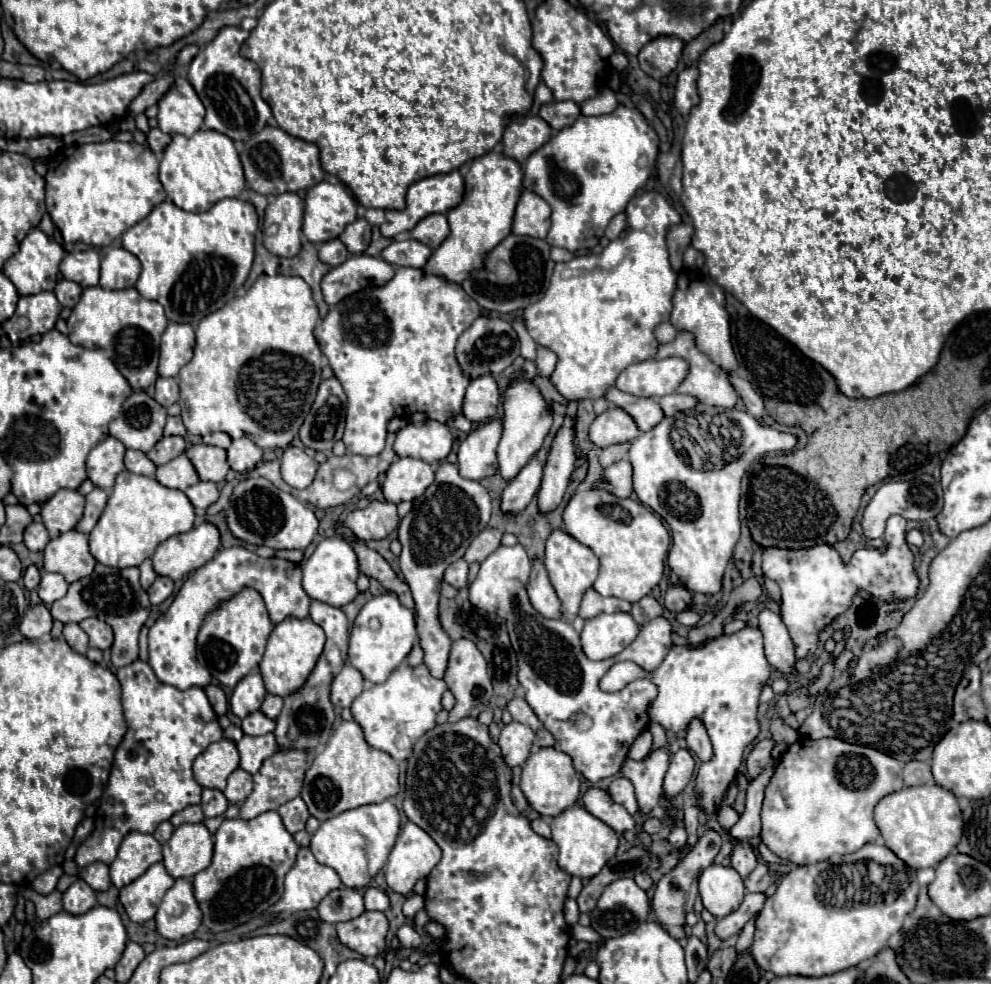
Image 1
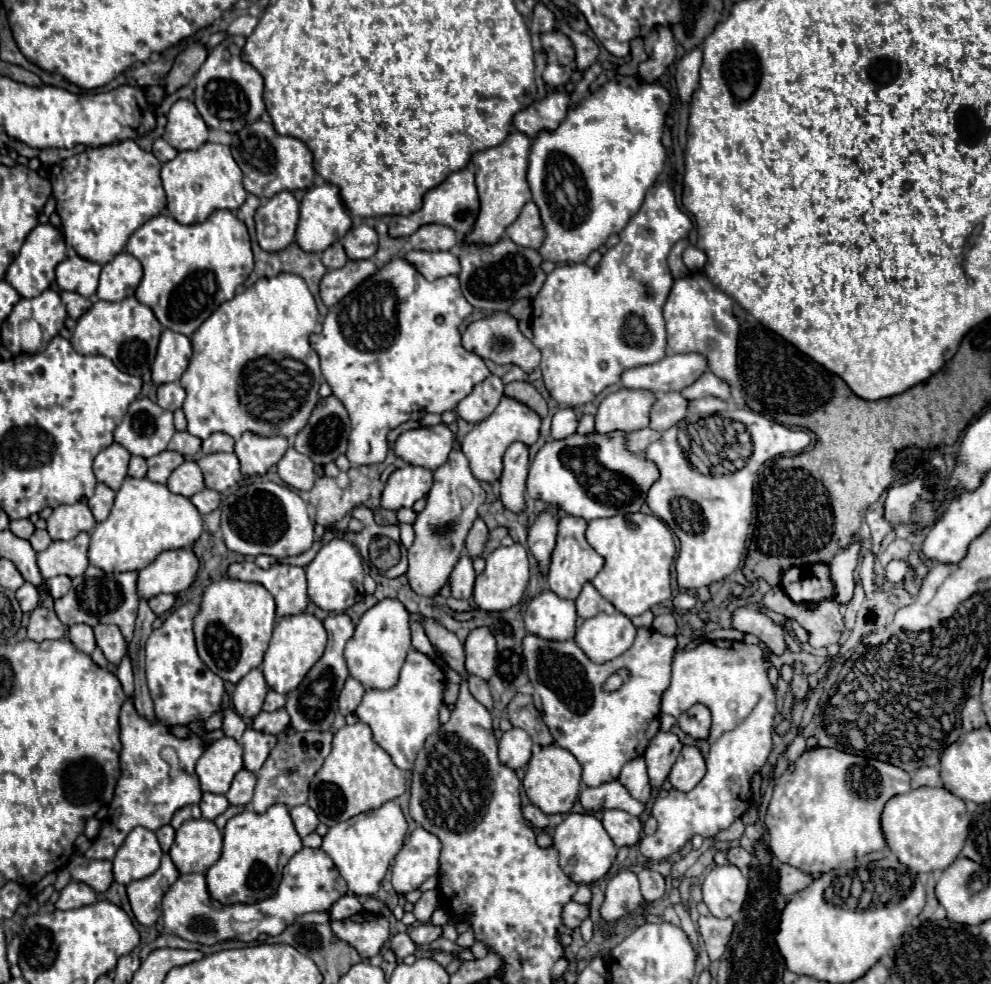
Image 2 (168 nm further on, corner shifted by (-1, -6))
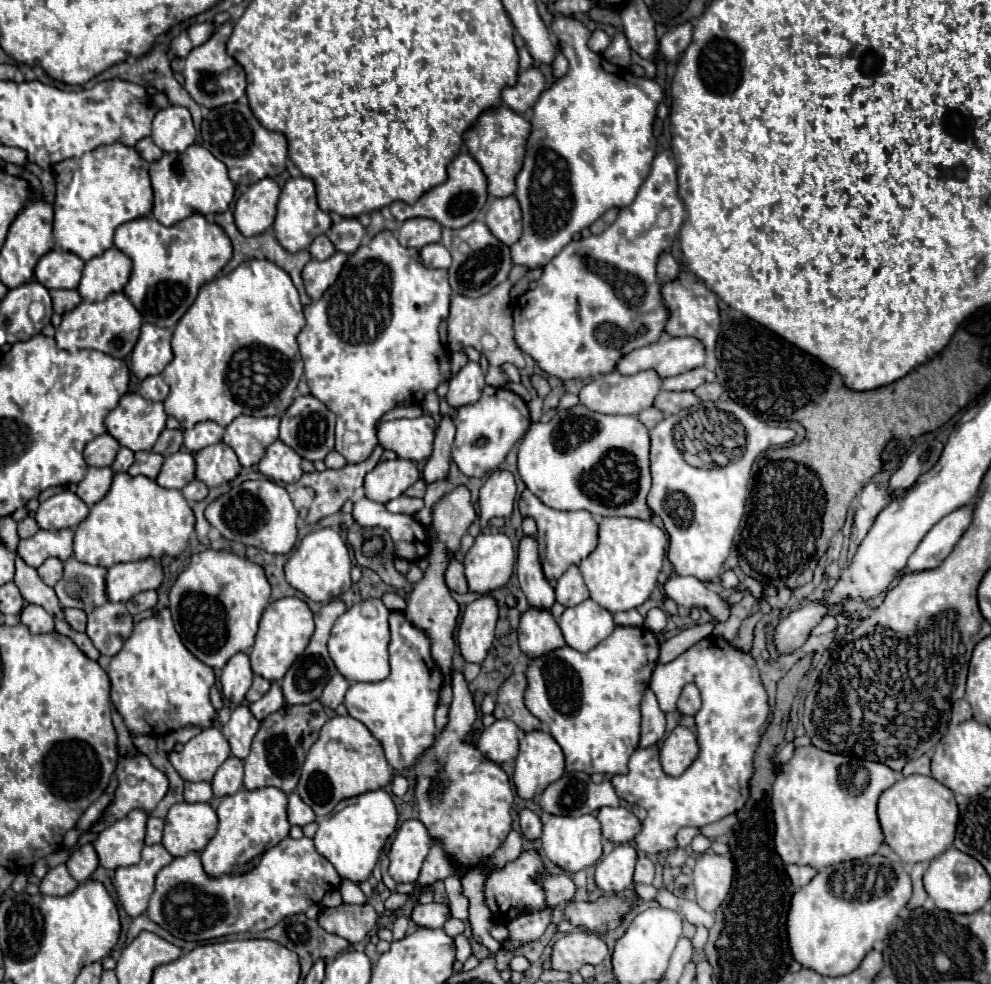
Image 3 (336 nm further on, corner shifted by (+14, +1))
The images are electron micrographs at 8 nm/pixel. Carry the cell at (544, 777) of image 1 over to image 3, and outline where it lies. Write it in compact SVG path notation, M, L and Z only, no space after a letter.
M543 730L527 732L515 758L513 784L523 800L537 798L565 772L565 758L559 744Z

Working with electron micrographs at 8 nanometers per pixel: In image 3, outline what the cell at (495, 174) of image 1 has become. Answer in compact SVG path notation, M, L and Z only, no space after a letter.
M499 106L483 112L467 136L463 136L467 152L479 162L481 170L485 172L489 196L505 198L515 192L515 174L521 170L529 130L531 124L521 114L515 114L507 106Z

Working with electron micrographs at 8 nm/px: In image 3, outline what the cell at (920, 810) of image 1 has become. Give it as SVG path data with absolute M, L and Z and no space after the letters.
M917 774L899 778L891 788L887 788L879 798L877 814L885 844L889 844L889 848L907 864L933 860L945 852L953 844L959 818L953 792L935 778Z

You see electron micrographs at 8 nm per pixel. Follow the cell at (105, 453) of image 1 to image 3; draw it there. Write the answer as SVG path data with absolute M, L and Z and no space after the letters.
M101 434L97 436L95 440L91 440L87 446L85 446L85 462L87 466L95 466L95 468L107 468L113 464L115 456L117 456L117 450L119 450L119 442L111 436L111 434Z

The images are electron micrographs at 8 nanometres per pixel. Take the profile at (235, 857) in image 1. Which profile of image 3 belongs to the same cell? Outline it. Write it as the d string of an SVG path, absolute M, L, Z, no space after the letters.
M261 788L261 790L239 790L233 796L225 796L217 806L219 828L201 852L201 862L205 874L217 878L225 874L235 874L241 870L251 870L255 858L267 850L269 844L277 844L289 836L287 822L287 796L279 788Z

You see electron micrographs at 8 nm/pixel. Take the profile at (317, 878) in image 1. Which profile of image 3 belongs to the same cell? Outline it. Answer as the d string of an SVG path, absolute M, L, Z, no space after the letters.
M285 838L273 848L269 848L263 856L261 862L255 866L255 870L243 874L243 876L221 876L221 878L211 878L203 872L199 854L191 852L183 858L175 858L169 866L165 866L157 878L155 878L155 892L151 894L147 916L157 922L161 928L171 932L177 938L183 938L187 942L203 942L211 938L221 938L227 934L239 934L239 932L261 932L267 928L273 928L273 924L281 922L285 916L299 914L307 910L311 904L321 902L325 892L337 890L341 886L341 878L333 864L321 856L311 838Z

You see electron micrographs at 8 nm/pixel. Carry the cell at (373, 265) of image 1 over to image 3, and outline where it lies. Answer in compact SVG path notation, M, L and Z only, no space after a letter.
M335 252L329 260L323 260L323 262L311 260L305 266L303 282L305 282L305 290L311 300L319 300L323 296L323 292L337 280L345 260L347 260L347 254Z

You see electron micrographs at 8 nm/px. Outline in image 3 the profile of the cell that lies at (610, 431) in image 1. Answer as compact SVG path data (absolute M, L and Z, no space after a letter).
M651 370L633 374L633 376L621 376L619 372L611 372L611 374L597 376L595 380L587 382L579 392L579 402L585 404L585 408L599 412L599 414L635 416L653 404L653 398L657 396L659 388L661 388L661 378Z

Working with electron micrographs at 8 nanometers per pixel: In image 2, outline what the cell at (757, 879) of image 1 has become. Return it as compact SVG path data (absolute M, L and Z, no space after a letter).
M782 865L778 871L780 871L780 893L786 897L796 895L798 891L806 889L814 881L812 875L804 873L792 865Z

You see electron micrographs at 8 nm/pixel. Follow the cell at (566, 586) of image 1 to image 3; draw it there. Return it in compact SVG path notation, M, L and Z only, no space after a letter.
M529 490L521 494L519 504L527 504L527 512L523 516L531 516L537 522L537 538L539 538L539 560L543 566L543 574L547 580L557 580L569 566L579 564L585 556L589 556L597 546L597 522L585 512L559 512L545 506L539 498L535 498Z

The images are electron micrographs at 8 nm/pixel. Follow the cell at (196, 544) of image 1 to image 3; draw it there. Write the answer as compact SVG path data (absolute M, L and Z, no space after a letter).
M155 558L115 564L107 570L107 596L111 602L127 602L139 592L157 590L161 582L163 564Z

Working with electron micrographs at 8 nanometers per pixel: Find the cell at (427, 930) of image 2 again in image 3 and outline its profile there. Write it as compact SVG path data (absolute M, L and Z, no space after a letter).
M437 902L419 904L413 908L411 920L419 928L441 928L447 920L447 908L443 904L437 904Z

